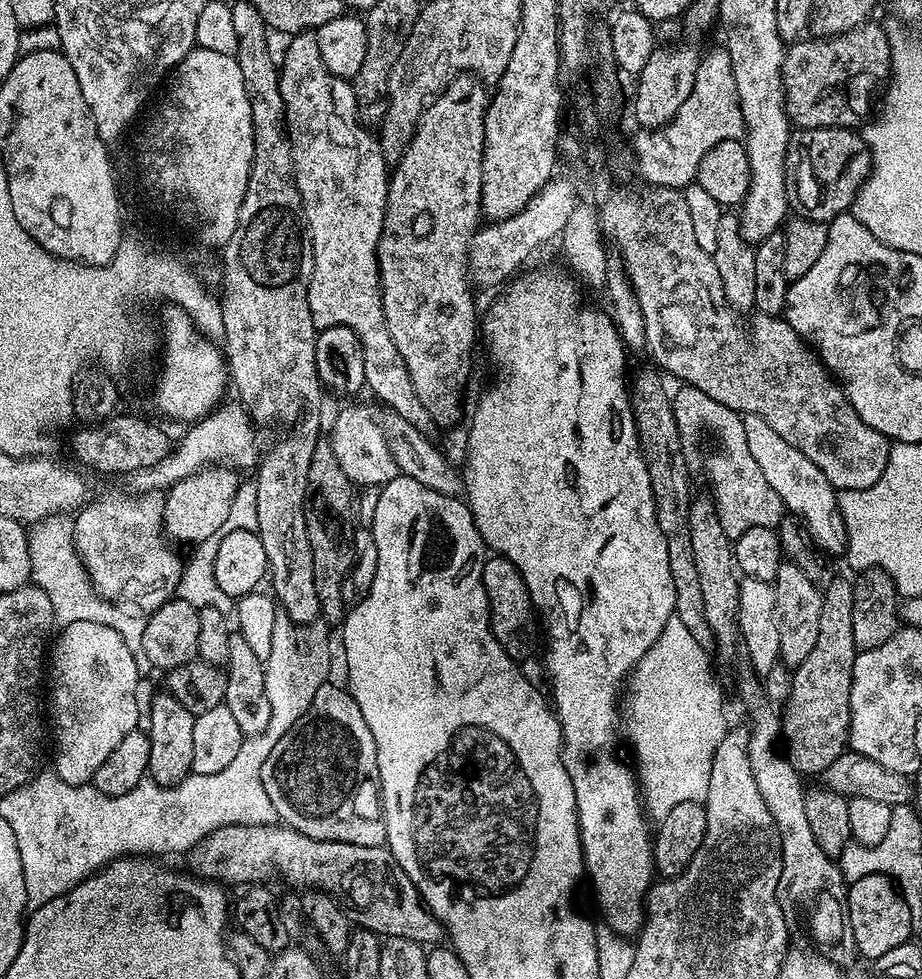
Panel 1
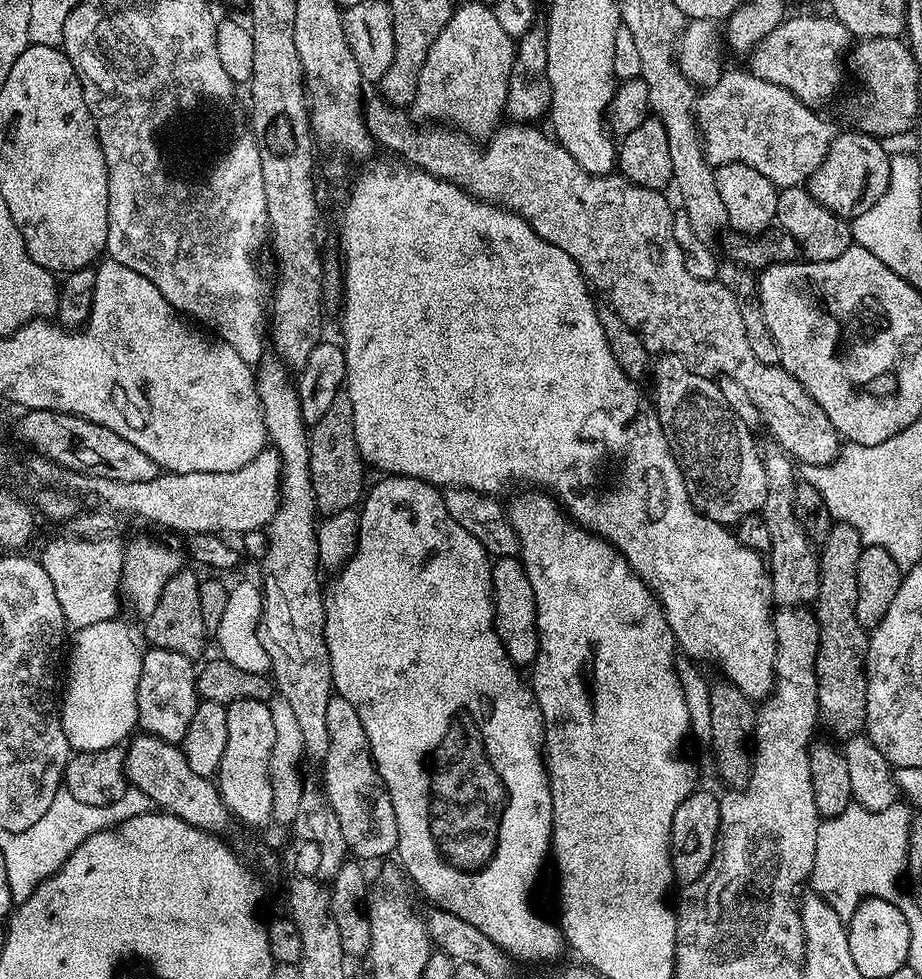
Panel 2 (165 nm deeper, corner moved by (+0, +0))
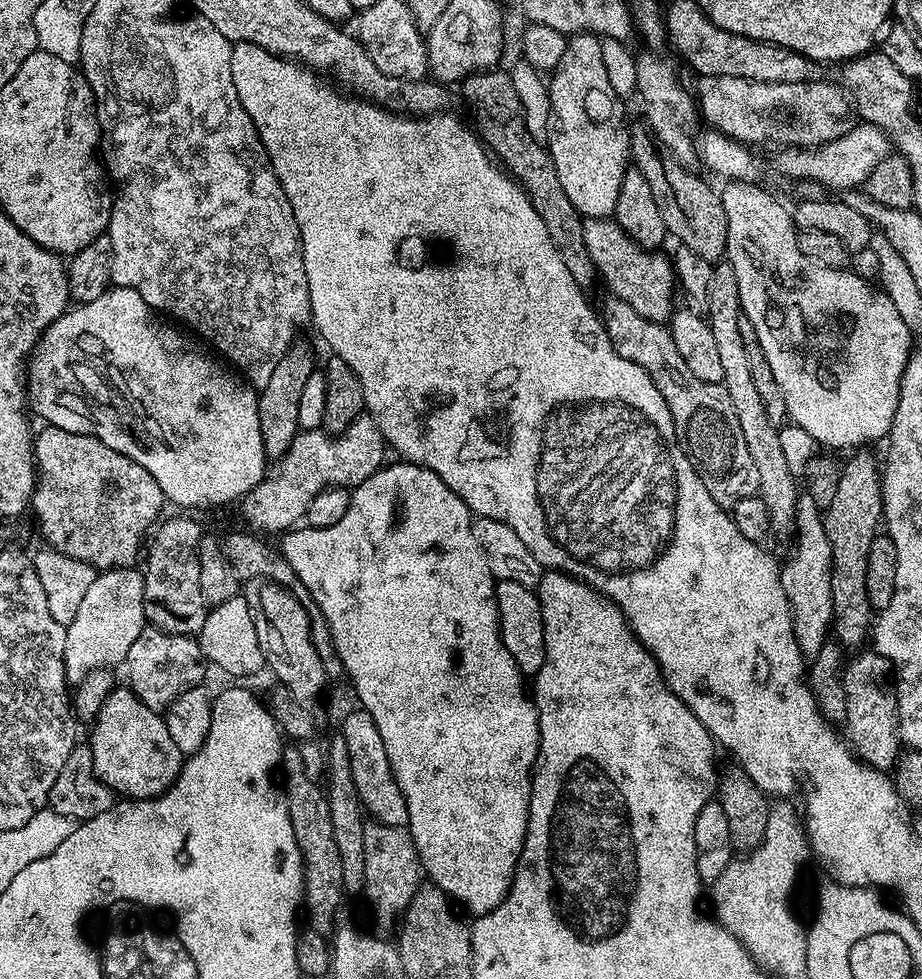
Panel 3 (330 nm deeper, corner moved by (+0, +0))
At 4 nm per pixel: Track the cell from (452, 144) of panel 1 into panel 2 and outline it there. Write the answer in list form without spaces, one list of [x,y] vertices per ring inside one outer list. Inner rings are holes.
[[[487,3],[459,5],[442,34],[434,38],[426,62],[422,62],[411,115],[420,122],[443,122],[469,138],[491,136],[508,107],[508,83],[515,57],[513,36],[502,30]]]

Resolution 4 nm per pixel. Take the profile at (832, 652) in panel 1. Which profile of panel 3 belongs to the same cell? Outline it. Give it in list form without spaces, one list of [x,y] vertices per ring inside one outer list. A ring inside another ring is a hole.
[[[856,450],[849,456],[852,457],[843,461],[840,470],[838,491],[823,513],[826,538],[830,538],[832,551],[834,610],[831,631],[841,648],[860,650],[865,647],[874,623],[874,609],[870,606],[870,598],[866,598],[866,554],[870,554],[870,542],[874,542],[878,534],[884,503],[880,497],[882,468],[878,460],[876,464],[868,450]]]

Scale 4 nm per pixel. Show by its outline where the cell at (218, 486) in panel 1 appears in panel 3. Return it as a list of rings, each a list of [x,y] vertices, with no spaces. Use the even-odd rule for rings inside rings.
[[[135,567],[110,568],[101,571],[90,582],[90,590],[82,597],[74,622],[66,625],[64,678],[75,686],[97,670],[108,670],[111,664],[123,665],[138,634],[146,627],[144,618],[144,573]]]

